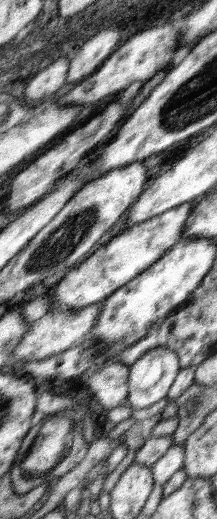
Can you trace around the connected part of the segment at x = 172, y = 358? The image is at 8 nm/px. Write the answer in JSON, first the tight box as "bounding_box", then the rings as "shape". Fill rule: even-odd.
{"bounding_box":[128,346,178,409],"shape":[[[167,346],[152,348],[130,366],[128,401],[132,409],[149,408],[167,397],[178,375],[178,355]]]}

